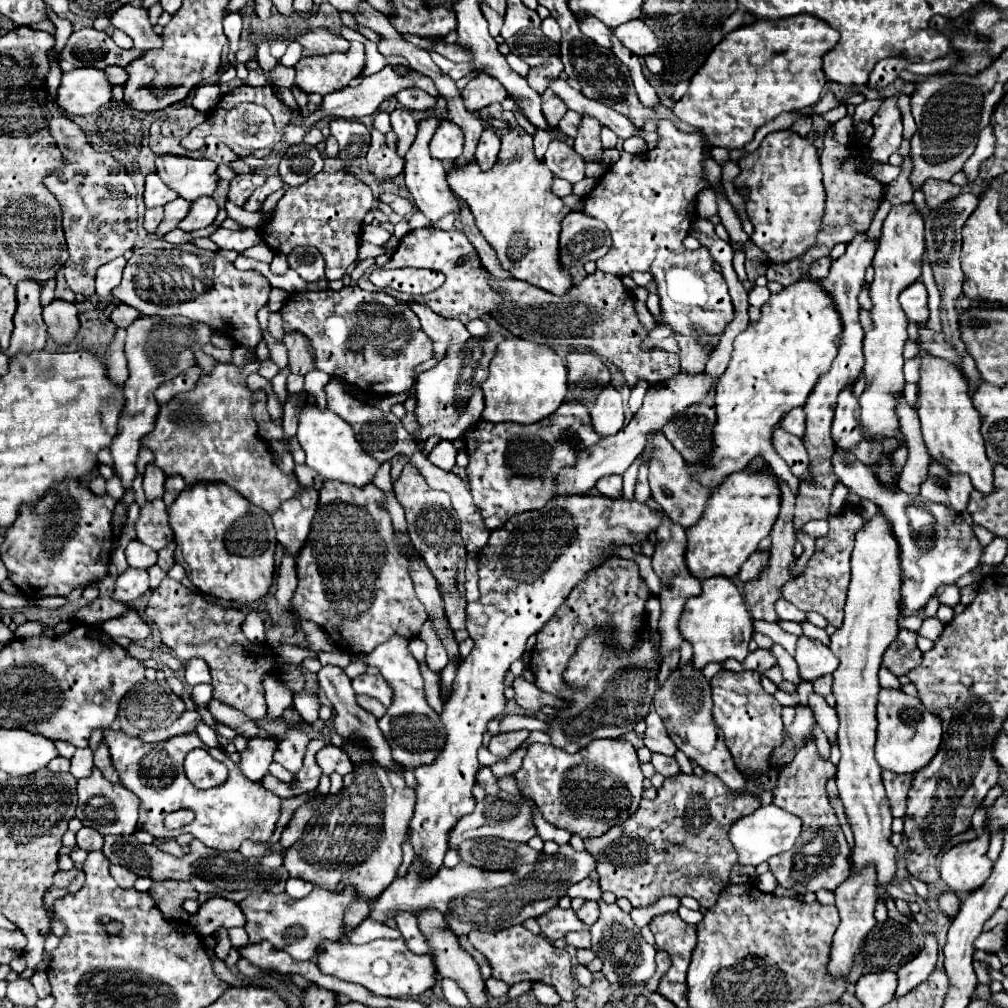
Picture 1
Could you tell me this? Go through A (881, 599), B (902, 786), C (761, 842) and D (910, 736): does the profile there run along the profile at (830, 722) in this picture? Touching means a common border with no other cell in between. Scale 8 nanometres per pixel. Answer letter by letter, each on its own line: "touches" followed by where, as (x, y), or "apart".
A: touches (838, 723)
B: apart
C: apart
D: apart

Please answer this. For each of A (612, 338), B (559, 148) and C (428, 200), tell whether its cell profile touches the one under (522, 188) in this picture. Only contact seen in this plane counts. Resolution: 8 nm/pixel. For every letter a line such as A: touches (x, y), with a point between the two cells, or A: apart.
A: touches (542, 287)
B: touches (549, 167)
C: touches (448, 185)

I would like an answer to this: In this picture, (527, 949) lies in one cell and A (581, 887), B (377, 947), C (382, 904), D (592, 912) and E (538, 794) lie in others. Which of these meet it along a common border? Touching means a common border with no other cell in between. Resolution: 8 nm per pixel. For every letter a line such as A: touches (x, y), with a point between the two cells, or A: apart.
A: apart
B: apart
C: touches (494, 931)
D: apart
E: apart

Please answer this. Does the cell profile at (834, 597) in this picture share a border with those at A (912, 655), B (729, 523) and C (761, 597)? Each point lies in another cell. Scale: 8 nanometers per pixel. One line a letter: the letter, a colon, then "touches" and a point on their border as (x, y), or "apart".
A: apart
B: apart
C: touches (783, 584)

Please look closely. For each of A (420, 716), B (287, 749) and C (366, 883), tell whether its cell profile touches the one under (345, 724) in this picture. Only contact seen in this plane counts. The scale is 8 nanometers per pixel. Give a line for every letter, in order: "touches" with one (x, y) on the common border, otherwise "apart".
A: touches (387, 743)
B: apart
C: touches (374, 755)

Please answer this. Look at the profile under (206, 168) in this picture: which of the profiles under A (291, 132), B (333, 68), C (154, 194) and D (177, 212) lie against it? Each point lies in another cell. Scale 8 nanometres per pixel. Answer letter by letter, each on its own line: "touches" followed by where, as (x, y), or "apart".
A: apart
B: apart
C: touches (167, 185)
D: touches (185, 198)

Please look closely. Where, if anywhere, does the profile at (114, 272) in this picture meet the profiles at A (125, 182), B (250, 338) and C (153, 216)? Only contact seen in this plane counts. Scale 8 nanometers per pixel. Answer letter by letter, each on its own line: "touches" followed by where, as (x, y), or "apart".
A: touches (100, 267)
B: touches (121, 278)
C: apart

